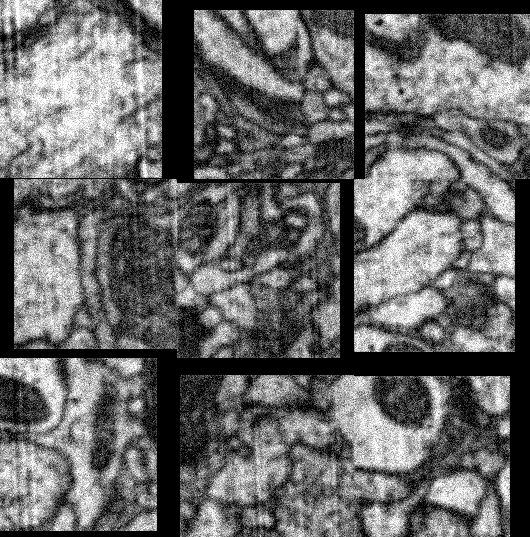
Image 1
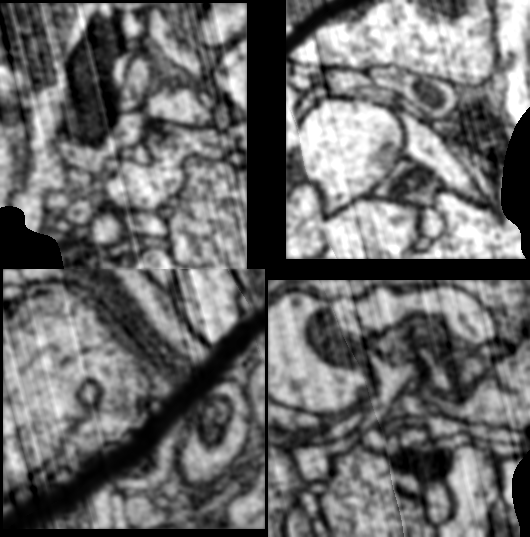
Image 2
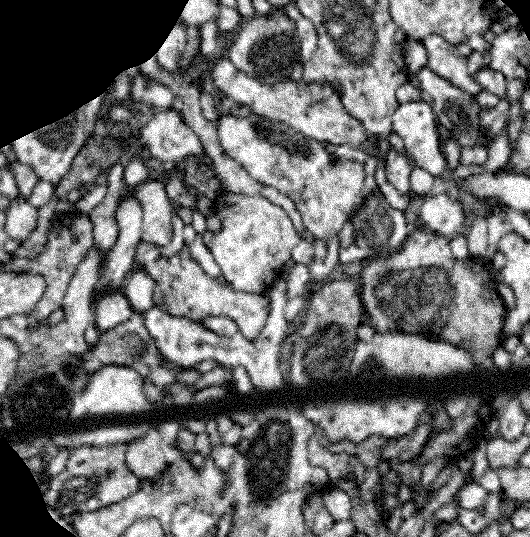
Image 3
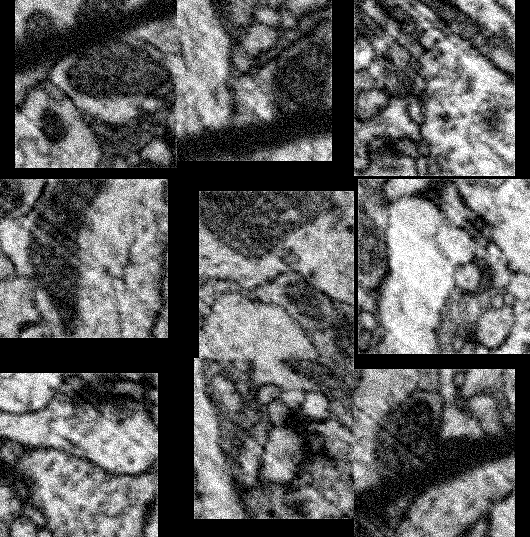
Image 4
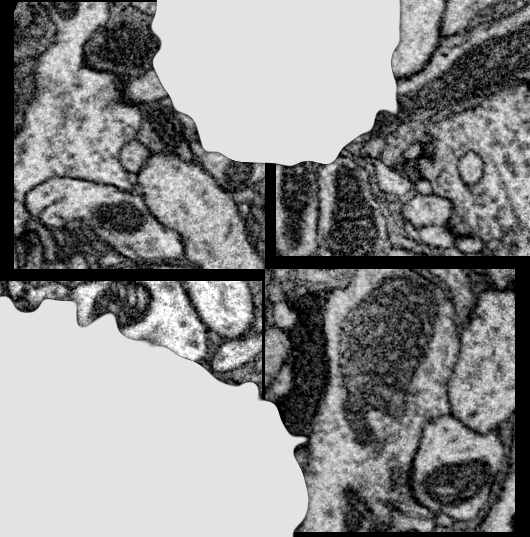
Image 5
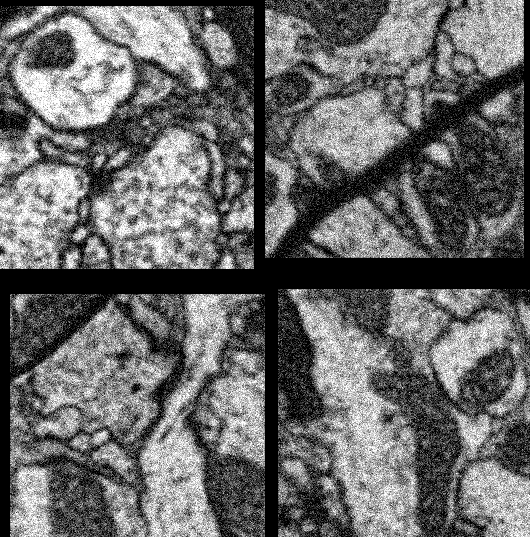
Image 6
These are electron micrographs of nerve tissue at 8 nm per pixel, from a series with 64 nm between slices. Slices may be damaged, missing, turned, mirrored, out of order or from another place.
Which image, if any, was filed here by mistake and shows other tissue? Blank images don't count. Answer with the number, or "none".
3

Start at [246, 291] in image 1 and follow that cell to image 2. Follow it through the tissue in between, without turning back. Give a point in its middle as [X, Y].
[181, 55]

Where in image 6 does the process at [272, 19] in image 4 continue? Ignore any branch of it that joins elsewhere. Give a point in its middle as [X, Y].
[101, 436]

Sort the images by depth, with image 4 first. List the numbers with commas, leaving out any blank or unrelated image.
4, 6, 5, 2, 1

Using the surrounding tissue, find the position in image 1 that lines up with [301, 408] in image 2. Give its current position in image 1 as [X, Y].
[368, 465]

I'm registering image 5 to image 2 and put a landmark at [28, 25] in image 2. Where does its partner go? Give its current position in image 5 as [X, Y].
[380, 366]

